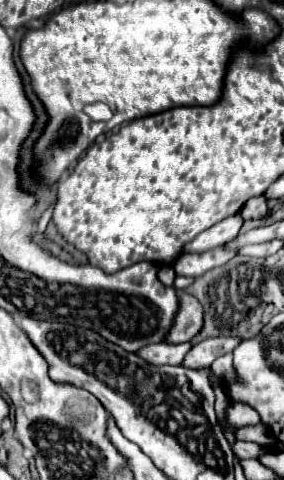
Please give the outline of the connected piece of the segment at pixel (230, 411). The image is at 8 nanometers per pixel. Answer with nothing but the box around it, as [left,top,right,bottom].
[224,401,260,445]

